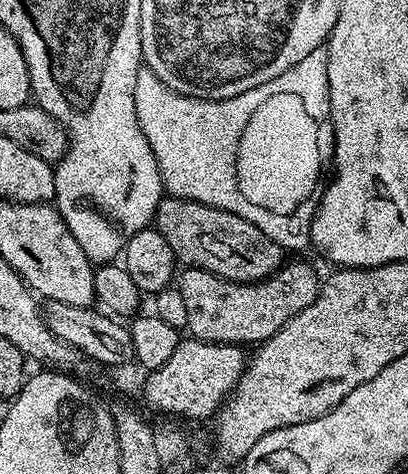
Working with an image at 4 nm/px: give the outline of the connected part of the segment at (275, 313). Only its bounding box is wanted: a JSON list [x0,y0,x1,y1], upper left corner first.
[178,262,321,346]

